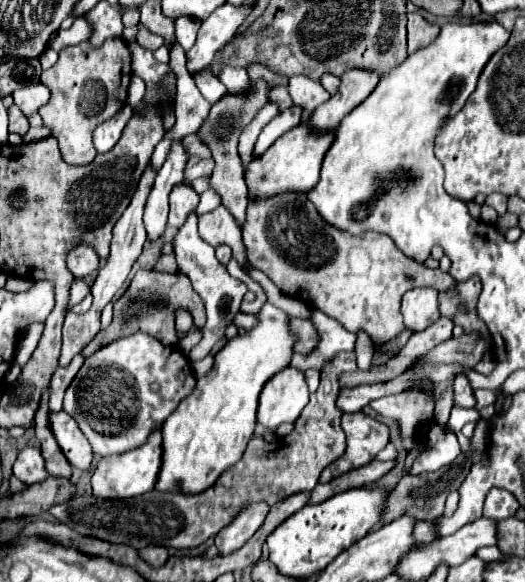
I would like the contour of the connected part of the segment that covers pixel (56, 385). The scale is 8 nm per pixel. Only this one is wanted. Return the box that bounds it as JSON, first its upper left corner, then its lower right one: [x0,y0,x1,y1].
[49,355,83,413]

